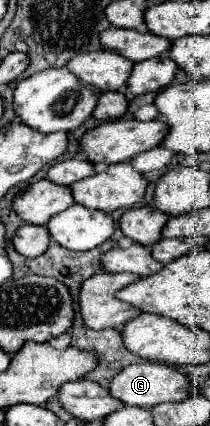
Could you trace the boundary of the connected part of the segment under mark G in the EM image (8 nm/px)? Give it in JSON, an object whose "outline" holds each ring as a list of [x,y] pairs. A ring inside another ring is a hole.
{"outline":[[[140,362],[140,364],[130,364],[122,368],[110,382],[110,392],[116,400],[128,406],[142,406],[142,408],[152,408],[162,402],[180,402],[184,398],[190,398],[192,386],[190,380],[176,368],[168,364],[158,364],[158,362]]]}

